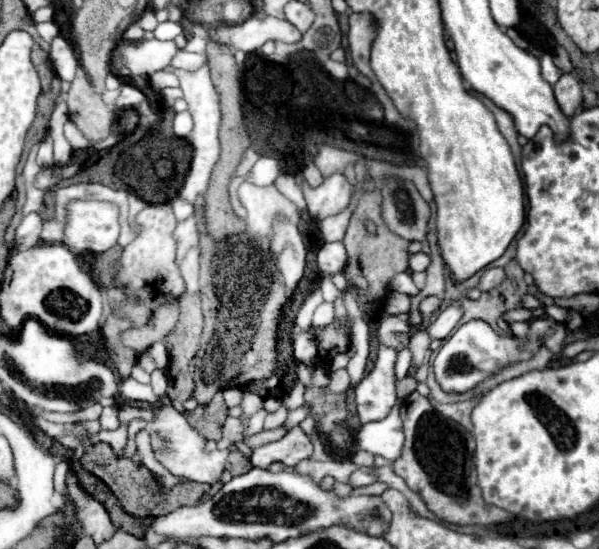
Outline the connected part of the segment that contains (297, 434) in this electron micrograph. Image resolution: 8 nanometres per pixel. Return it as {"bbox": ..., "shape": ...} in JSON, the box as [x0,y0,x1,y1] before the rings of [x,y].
{"bbox":[249,426,313,468],"shape":[[[295,426],[281,440],[253,448],[249,462],[253,468],[255,466],[269,468],[273,462],[281,462],[285,468],[289,468],[289,466],[295,466],[297,462],[309,458],[311,452],[313,452],[311,440],[299,426]]]}

